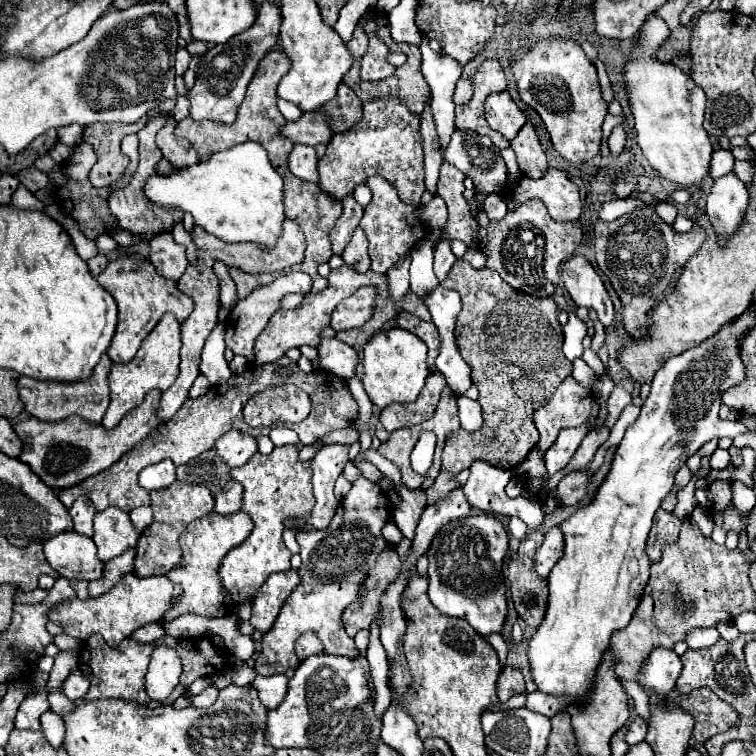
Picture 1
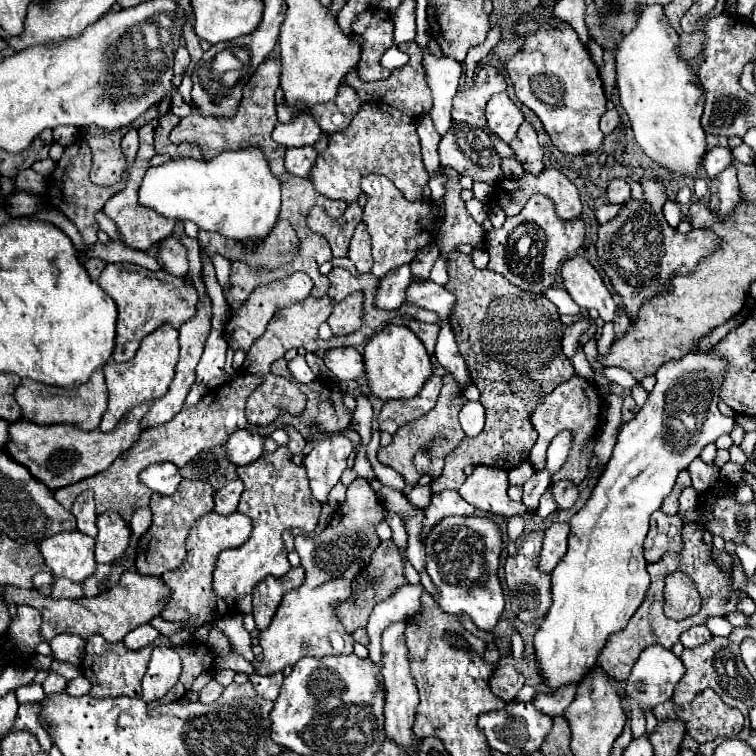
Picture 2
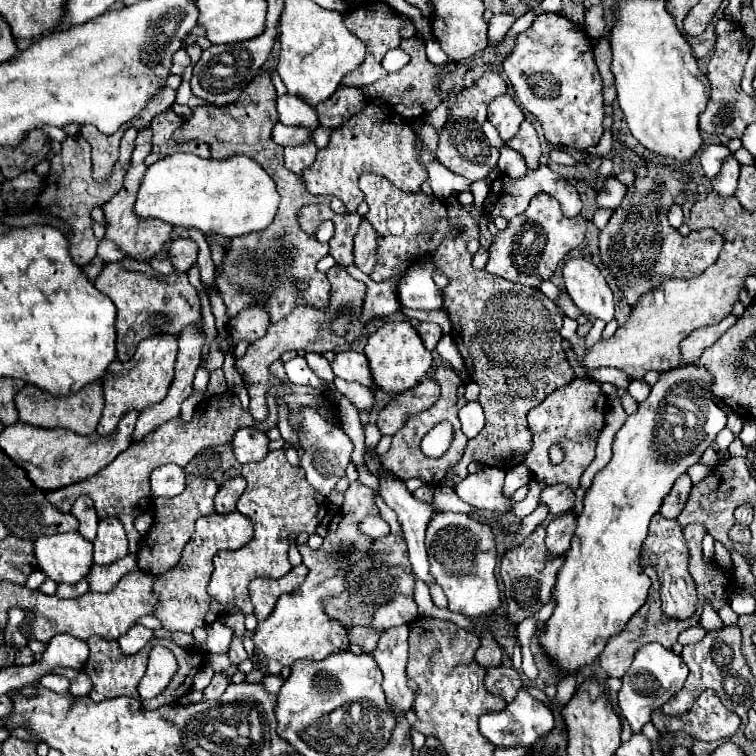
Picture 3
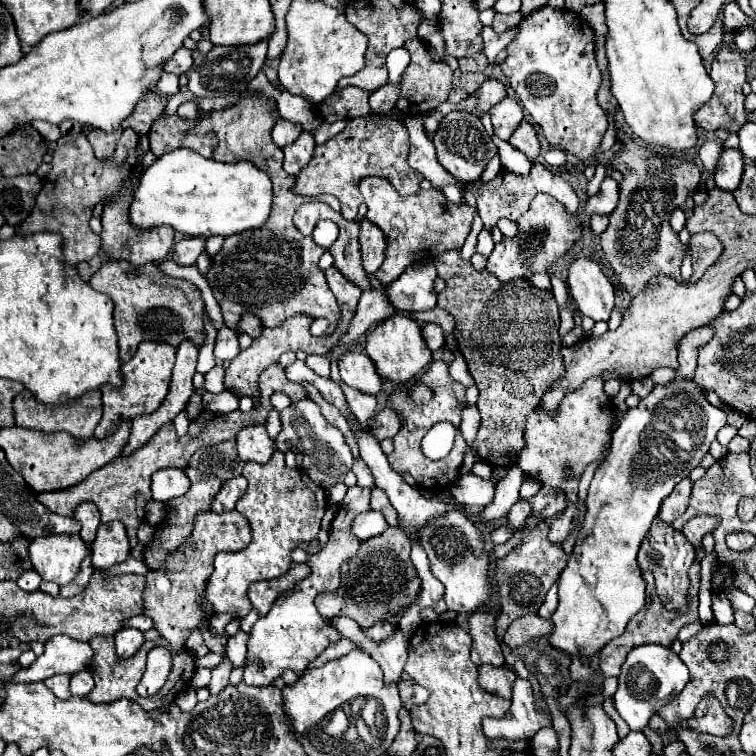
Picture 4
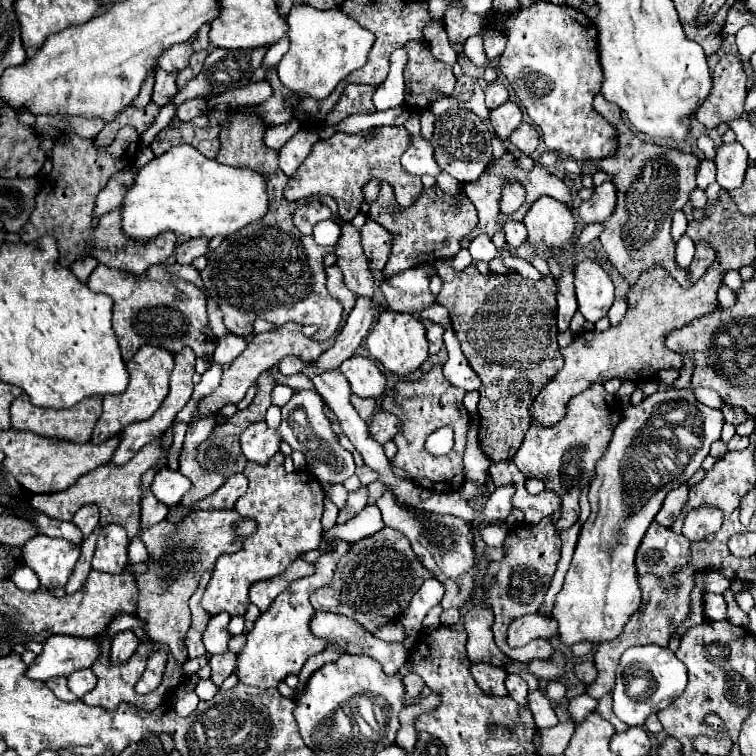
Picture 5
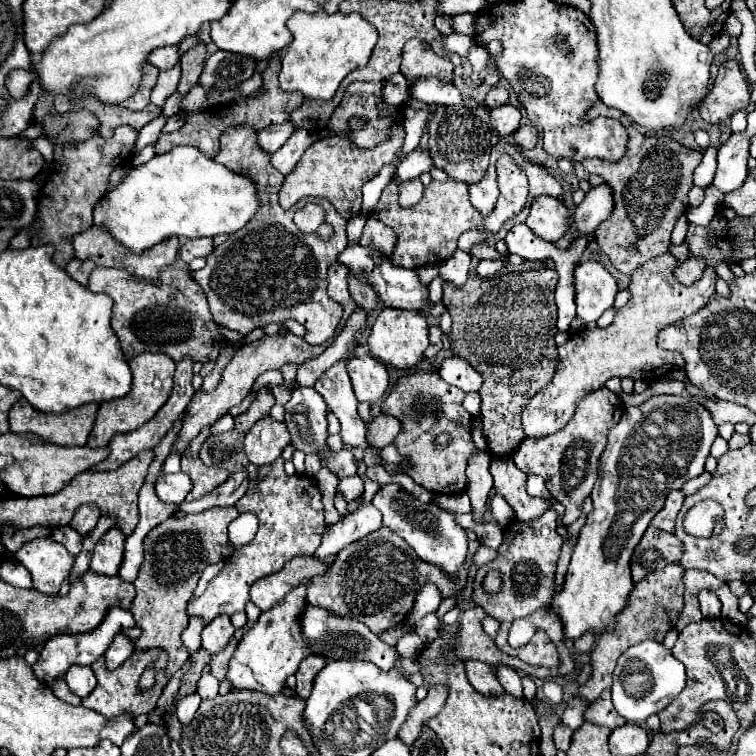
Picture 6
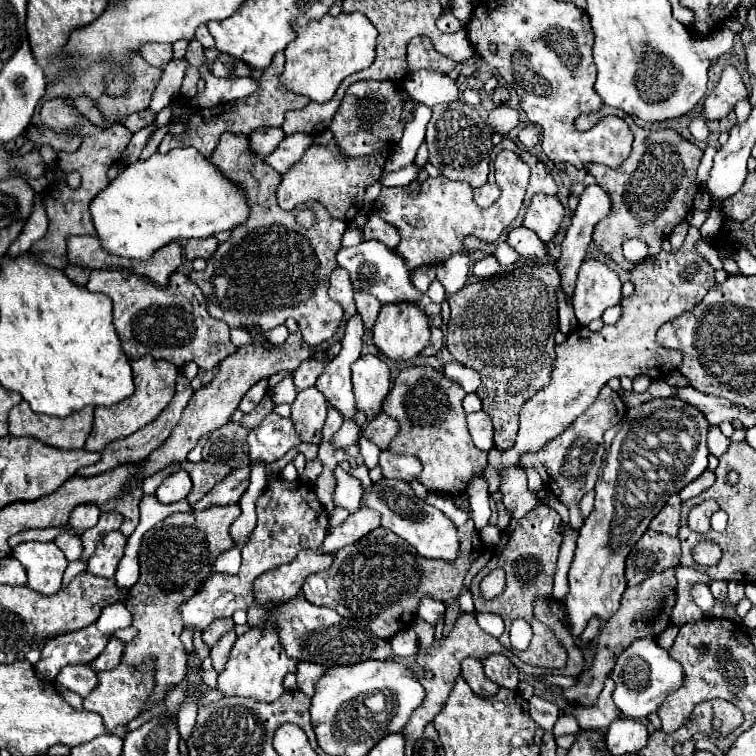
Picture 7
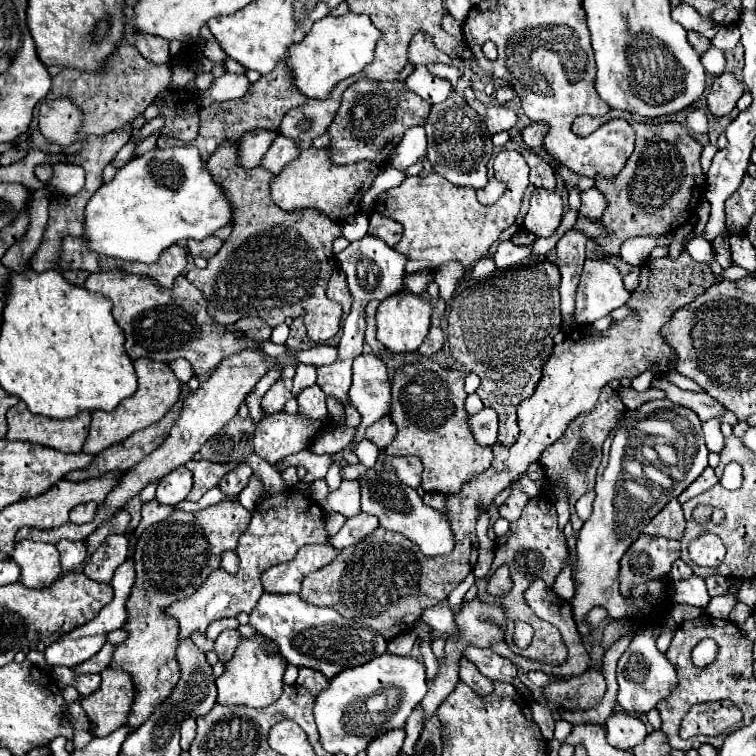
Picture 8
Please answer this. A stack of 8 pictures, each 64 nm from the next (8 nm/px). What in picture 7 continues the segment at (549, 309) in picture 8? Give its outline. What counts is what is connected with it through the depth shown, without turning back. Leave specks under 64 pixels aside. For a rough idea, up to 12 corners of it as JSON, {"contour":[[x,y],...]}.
{"contour":[[522,266],[448,296],[494,446],[550,382],[560,274]]}

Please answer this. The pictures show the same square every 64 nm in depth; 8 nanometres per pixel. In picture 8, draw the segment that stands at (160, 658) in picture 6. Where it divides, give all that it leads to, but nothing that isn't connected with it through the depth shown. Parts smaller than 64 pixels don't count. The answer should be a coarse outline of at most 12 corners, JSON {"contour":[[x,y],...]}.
{"contour":[[106,670],[82,700],[96,738],[126,722],[134,700],[128,672]]}

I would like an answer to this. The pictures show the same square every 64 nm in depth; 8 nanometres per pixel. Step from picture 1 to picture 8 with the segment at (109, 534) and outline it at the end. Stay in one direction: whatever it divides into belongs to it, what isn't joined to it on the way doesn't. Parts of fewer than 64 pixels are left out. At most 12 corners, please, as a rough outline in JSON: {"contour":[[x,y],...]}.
{"contour":[[114,534],[84,566],[96,582],[110,582],[128,554],[128,538]]}

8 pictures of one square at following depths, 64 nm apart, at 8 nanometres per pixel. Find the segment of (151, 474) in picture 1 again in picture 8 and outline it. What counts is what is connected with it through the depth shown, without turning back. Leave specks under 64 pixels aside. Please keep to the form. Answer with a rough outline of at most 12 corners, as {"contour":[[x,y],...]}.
{"contour":[[180,466],[160,480],[156,500],[180,504],[192,488],[192,472]]}

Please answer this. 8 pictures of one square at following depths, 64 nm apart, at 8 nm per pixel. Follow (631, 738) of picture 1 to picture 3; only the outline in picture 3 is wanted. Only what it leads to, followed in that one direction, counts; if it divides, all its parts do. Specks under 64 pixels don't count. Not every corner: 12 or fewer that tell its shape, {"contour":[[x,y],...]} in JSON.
{"contour":[[662,644],[640,648],[622,678],[620,714],[640,732],[688,678]]}

